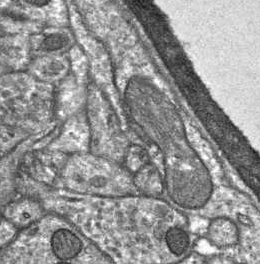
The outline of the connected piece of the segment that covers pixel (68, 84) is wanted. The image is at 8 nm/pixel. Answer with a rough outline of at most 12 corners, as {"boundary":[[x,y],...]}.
{"boundary":[[70,72],[55,88],[54,116],[85,111],[87,88]]}

